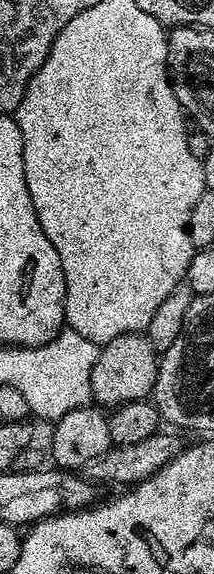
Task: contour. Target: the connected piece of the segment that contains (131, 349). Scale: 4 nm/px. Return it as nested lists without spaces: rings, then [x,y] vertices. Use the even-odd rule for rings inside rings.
[[[126,332],[100,348],[90,374],[92,400],[111,410],[126,402],[149,399],[155,393],[159,369],[158,353],[152,348],[147,335]]]

